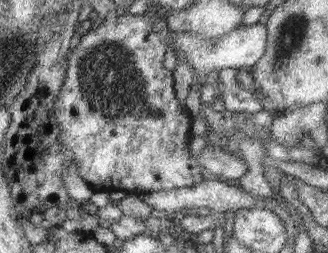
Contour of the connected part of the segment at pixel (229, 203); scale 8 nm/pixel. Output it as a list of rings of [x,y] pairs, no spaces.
[[[205,178],[201,183],[186,188],[173,188],[170,190],[137,194],[139,199],[142,199],[147,205],[153,207],[154,213],[163,214],[165,216],[173,216],[174,213],[181,211],[184,207],[191,207],[195,210],[205,207],[215,212],[225,212],[228,209],[232,212],[236,212],[241,208],[267,208],[266,206],[258,205],[256,195],[252,195],[252,193],[245,191],[242,187],[239,188],[239,186],[235,186],[231,182],[222,182],[220,178],[212,180]]]

